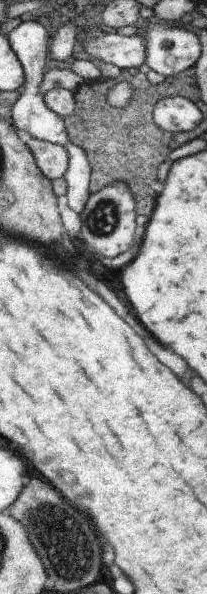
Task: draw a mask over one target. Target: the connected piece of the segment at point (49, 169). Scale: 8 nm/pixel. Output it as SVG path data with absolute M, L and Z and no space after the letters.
M30 135L24 138L24 142L31 147L40 170L43 170L49 179L55 181L66 174L70 156L68 156L68 149L65 146L50 144L50 142L44 142Z

